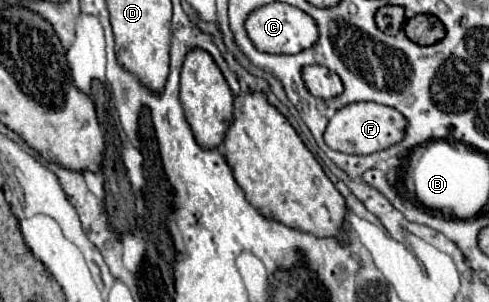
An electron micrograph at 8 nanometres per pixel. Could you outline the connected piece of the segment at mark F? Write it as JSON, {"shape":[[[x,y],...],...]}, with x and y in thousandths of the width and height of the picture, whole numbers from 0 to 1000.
{"shape":[[[724,338],[703,351],[675,391],[671,424],[663,437],[663,464],[679,497],[703,510],[761,510],[822,470],[826,424],[830,397],[826,384],[818,384],[818,371],[810,371],[810,358],[793,358],[769,338]]]}

